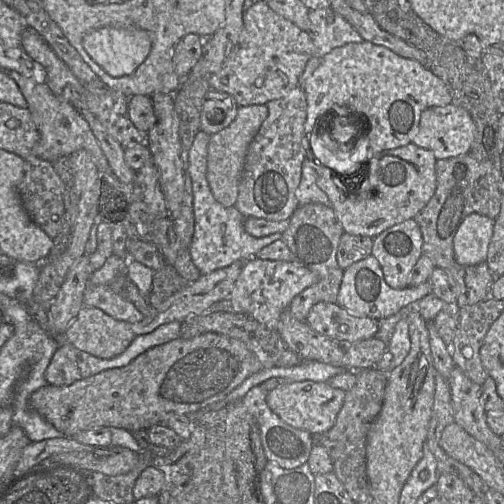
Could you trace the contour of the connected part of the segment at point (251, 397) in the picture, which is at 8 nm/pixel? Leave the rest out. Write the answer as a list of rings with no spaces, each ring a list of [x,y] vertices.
[[[261,385],[253,387],[242,399],[242,403],[252,414],[260,428],[261,441],[268,461],[278,464],[285,469],[294,469],[308,462],[312,444],[312,434],[290,426],[276,415],[267,404],[268,391]]]

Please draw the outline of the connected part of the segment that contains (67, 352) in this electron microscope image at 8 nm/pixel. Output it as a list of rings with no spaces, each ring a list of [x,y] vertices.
[[[57,339],[59,347],[54,353],[45,372],[48,384],[68,386],[82,379],[78,364],[78,352],[73,345],[64,339]]]

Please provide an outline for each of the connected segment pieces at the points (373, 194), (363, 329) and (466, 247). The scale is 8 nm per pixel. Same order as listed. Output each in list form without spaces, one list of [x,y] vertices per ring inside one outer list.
[[[409,143],[375,155],[351,179],[317,177],[317,186],[329,198],[345,233],[374,238],[396,224],[414,219],[426,206],[436,190],[436,161],[431,150]]]
[[[337,303],[315,304],[305,321],[317,333],[343,345],[376,337],[378,331],[378,320],[352,315]]]
[[[479,213],[469,214],[453,238],[456,261],[467,266],[485,262],[493,228],[493,219]]]

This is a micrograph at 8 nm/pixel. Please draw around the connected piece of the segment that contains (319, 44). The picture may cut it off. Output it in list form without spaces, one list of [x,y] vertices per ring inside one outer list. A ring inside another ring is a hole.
[[[330,7],[310,10],[309,20],[313,56],[318,58],[323,58],[334,48],[364,41],[352,25]]]

